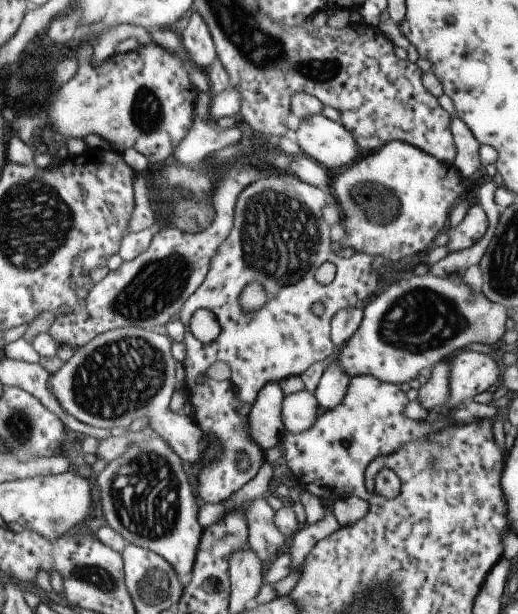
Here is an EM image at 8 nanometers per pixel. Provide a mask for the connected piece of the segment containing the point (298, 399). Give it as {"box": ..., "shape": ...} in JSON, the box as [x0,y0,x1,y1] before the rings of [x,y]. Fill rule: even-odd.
{"box":[279,390,318,434],"shape":[[[301,390],[283,397],[279,419],[285,432],[296,434],[308,430],[318,412],[312,391]]]}

